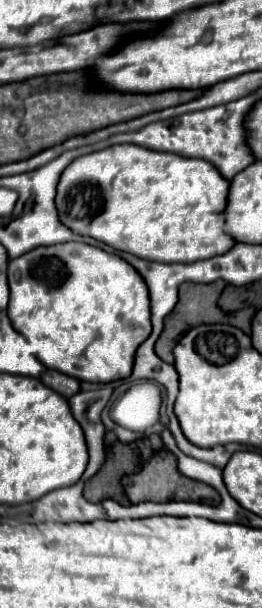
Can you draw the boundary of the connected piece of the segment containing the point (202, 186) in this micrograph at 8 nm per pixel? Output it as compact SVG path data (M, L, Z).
M124 143L74 159L60 177L56 205L64 225L80 235L94 237L116 251L128 251L146 261L194 263L228 253L228 249L236 243L232 235L224 231L222 213L228 203L228 189L230 183L220 177L220 171L210 161Z

